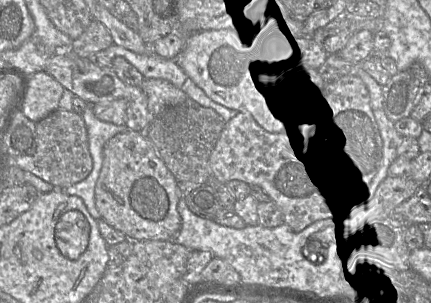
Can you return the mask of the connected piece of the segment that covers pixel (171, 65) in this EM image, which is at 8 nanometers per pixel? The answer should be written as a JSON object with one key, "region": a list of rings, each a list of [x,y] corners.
{"region":[[[115,44],[104,51],[111,59],[115,57],[125,58],[137,68],[145,78],[166,80],[180,89],[188,78],[187,74],[177,63],[173,60],[160,57],[154,52],[137,54]]]}

